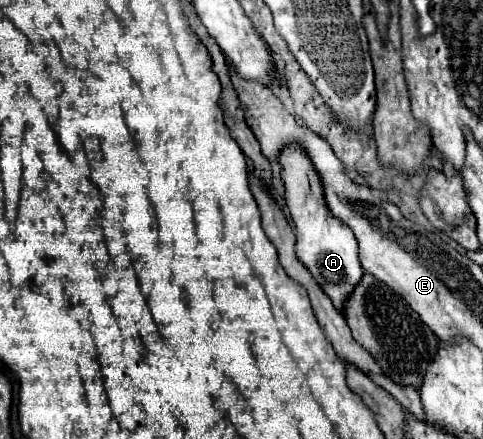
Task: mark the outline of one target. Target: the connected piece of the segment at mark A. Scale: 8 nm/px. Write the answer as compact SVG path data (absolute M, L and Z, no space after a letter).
M288 147L280 155L282 165L282 181L286 187L286 205L296 223L296 257L304 263L304 267L312 273L320 289L332 299L332 305L344 313L344 305L350 299L352 291L360 283L364 269L358 263L358 245L354 241L354 233L336 221L324 203L320 177L310 165L310 159L304 155L300 147Z

